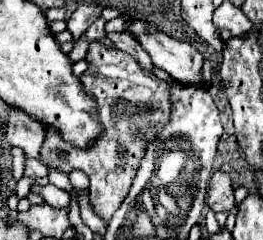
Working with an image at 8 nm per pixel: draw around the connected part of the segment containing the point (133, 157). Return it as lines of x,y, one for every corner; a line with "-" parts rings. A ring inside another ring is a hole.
90,41
86,53
88,69
80,75
84,91
96,99
98,115
104,131
84,149
70,145
54,127
46,127
46,141
42,143
42,163
56,167
62,173
74,169
84,171
90,177
90,205
98,217
106,223
120,207
128,189
136,177
138,165
144,157
148,141
170,119
170,85
160,81
152,71
146,71
128,53
106,47
102,41
-
54,151
68,151
68,159
60,161

